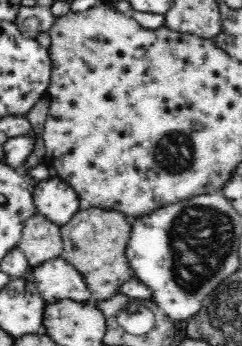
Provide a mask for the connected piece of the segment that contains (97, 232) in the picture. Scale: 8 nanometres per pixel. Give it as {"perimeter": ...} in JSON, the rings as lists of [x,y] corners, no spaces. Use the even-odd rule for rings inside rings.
{"perimeter":[[[93,206],[85,211],[80,210],[69,223],[61,226],[63,259],[75,265],[75,269],[81,275],[85,271],[83,279],[93,299],[113,297],[117,289],[133,277],[133,271],[125,259],[125,247],[131,237],[131,229],[133,229],[132,219],[123,213]]]}

